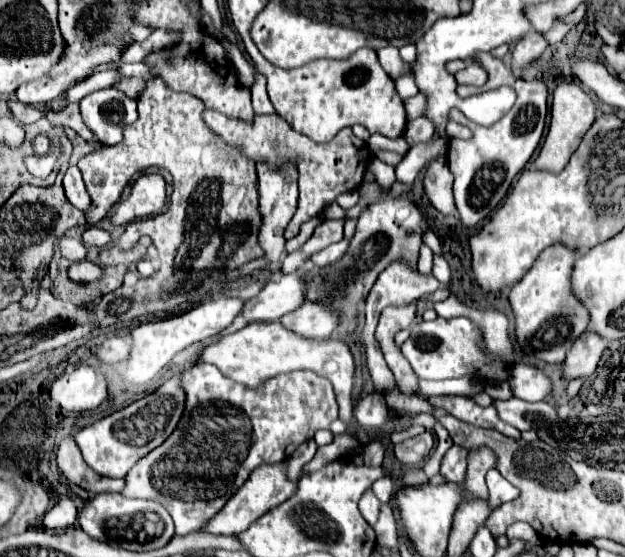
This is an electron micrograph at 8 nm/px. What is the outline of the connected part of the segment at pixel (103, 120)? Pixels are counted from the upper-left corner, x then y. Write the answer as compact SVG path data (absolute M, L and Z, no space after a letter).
M100 89L80 101L80 113L88 129L104 145L116 145L122 141L126 125L138 117L136 101L120 95L116 89Z

